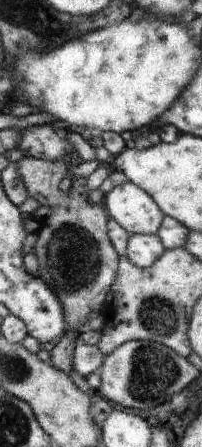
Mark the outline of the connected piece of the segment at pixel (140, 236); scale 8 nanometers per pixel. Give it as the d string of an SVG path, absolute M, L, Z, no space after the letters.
M132 233L128 239L126 256L137 267L150 268L165 252L164 245L156 234Z

